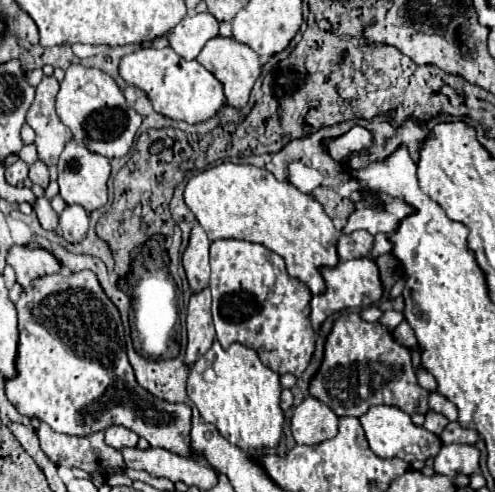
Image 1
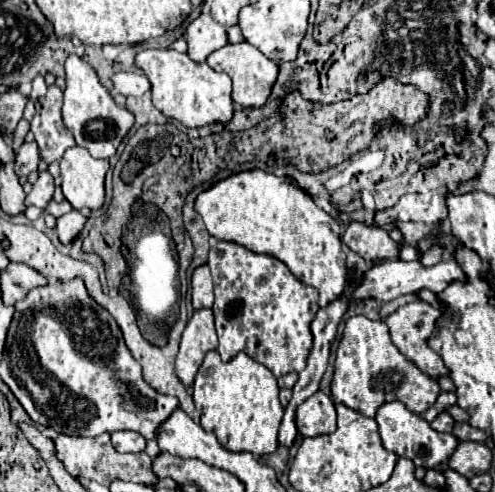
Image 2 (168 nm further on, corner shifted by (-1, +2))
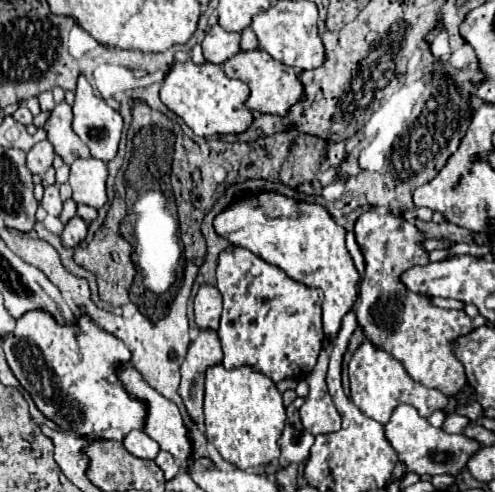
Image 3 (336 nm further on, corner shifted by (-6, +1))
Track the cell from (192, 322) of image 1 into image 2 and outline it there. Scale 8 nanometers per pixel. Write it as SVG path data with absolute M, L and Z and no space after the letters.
M197 310L191 320L187 322L187 328L179 342L179 354L175 358L175 374L183 382L183 386L191 386L195 380L195 374L209 350L217 348L217 334L213 324L213 312L211 310Z

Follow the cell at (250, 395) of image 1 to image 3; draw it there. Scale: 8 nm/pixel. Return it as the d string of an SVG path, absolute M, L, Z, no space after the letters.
M224 365L208 367L204 417L206 439L218 449L222 459L232 463L234 467L248 469L280 457L278 439L284 429L286 411L282 403L282 393L264 373L248 365L236 369L224 369Z

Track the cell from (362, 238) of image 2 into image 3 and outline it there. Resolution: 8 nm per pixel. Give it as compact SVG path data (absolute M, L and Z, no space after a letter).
M368 211L358 217L354 235L366 263L360 283L360 303L356 305L358 323L366 339L372 339L372 343L398 359L414 381L434 387L448 397L462 391L466 375L462 363L452 353L452 341L472 329L472 319L464 311L438 309L426 295L412 295L396 283L400 271L428 263L428 255L420 247L420 231L390 211Z

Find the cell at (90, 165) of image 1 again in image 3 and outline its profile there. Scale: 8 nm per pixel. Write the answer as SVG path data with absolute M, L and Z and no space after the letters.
M78 157L72 165L70 165L70 187L72 187L72 199L76 203L100 209L108 197L106 197L106 177L108 177L108 169L106 163L96 159L96 157L88 157L82 159Z

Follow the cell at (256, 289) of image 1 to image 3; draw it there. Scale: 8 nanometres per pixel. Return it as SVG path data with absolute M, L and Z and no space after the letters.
M228 247L218 257L216 287L224 297L224 311L220 317L218 337L224 349L222 365L226 369L250 365L260 373L268 375L274 383L282 379L304 379L314 369L318 353L322 351L322 291L306 287L290 279L280 267L266 263L244 247Z

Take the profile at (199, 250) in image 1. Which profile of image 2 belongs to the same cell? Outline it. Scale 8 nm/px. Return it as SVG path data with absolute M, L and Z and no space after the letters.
M199 266L191 278L191 304L195 310L213 306L213 280L209 266Z

